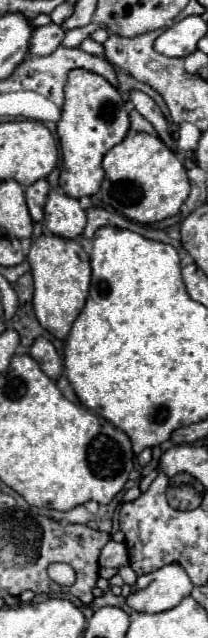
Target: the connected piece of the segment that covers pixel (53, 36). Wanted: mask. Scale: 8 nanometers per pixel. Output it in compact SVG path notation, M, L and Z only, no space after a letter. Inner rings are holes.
M50 23L44 27L38 27L30 39L30 53L32 55L50 55L56 51L56 47L60 47L60 43L64 41L66 31L62 31L60 25Z

